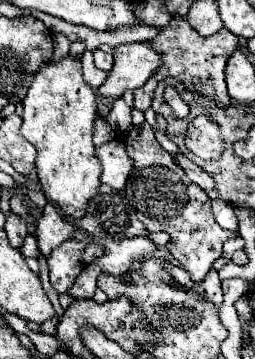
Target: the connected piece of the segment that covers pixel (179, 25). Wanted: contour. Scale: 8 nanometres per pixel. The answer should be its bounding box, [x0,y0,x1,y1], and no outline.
[133,18,239,112]

